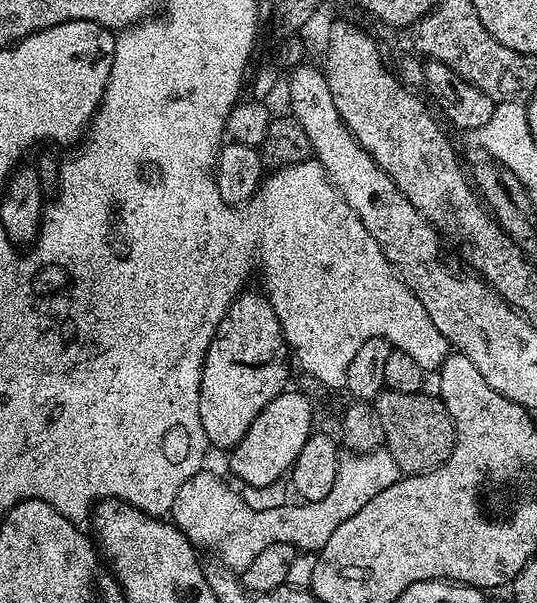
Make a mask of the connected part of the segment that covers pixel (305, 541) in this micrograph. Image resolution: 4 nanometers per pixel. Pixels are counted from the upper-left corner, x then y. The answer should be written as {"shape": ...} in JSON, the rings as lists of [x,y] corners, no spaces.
{"shape":[[[383,446],[374,452],[365,454],[346,450],[339,455],[336,482],[332,486],[332,491],[325,498],[320,498],[320,502],[311,504],[291,502],[273,510],[258,511],[244,502],[241,493],[236,488],[235,490],[230,488],[222,482],[220,477],[209,470],[203,470],[180,486],[170,514],[177,527],[189,540],[193,541],[195,547],[212,550],[216,553],[213,555],[229,569],[241,572],[252,564],[252,560],[260,551],[274,543],[290,543],[298,550],[317,553],[328,542],[328,538],[332,538],[332,534],[336,534],[337,528],[343,522],[348,522],[348,518],[352,518],[352,514],[356,514],[361,508],[368,506],[368,502],[372,502],[372,498],[376,498],[376,494],[388,490],[388,486],[392,486],[399,479],[400,473],[396,466],[396,458],[392,458],[392,454],[386,447]]]}

